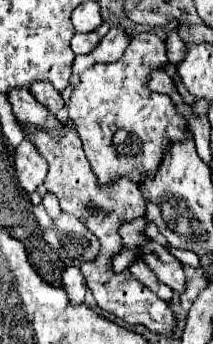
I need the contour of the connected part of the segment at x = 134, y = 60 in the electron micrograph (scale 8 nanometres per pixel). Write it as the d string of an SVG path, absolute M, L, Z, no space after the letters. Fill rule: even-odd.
M144 32L144 34L138 34L136 38L132 38L130 46L126 48L126 52L122 54L122 58L118 62L94 64L92 68L88 68L80 74L80 84L72 90L68 110L70 110L70 120L74 122L80 138L82 138L84 154L88 158L94 174L98 176L100 184L112 184L120 176L128 176L138 184L140 180L144 180L146 176L152 176L156 172L158 164L162 162L164 148L170 142L176 142L184 136L184 130L188 128L188 124L176 112L172 100L166 94L152 92L146 86L152 70L162 70L166 64L168 64L166 42L152 32Z

